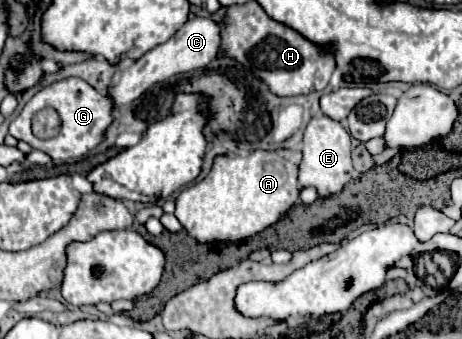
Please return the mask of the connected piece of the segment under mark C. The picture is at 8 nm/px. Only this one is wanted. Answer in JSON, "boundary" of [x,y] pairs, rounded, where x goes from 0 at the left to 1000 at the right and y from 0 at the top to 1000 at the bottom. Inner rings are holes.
{"boundary":[[[420,50],[403,62],[359,127],[325,145],[303,174],[281,180],[260,198],[255,239],[229,263],[229,280],[238,280],[247,304],[247,333],[255,333],[281,298],[299,292],[325,251],[359,239],[381,215],[403,215],[416,204],[446,198],[468,168],[472,139],[476,139],[476,80],[468,62],[459,62],[455,50]]]}

